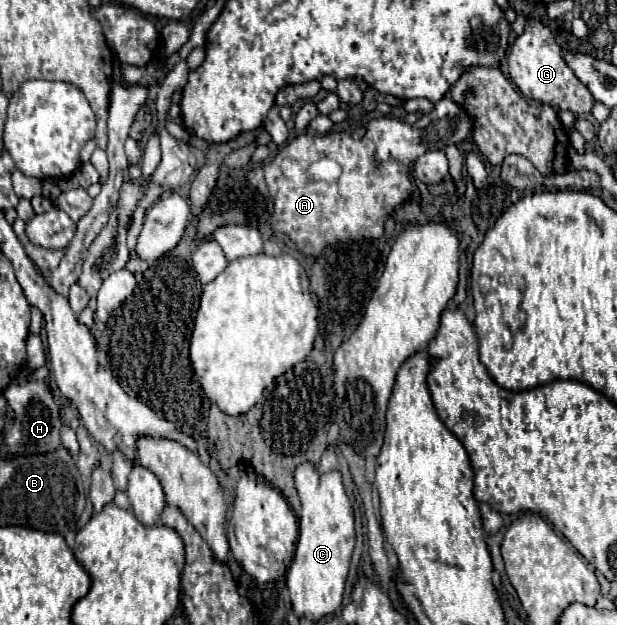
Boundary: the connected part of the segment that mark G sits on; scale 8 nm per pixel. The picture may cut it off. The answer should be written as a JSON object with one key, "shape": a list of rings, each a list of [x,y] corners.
{"shape":[[[539,21],[527,23],[523,35],[515,39],[507,61],[509,61],[509,77],[519,87],[523,97],[539,101],[539,103],[547,103],[557,113],[559,111],[573,111],[575,115],[591,113],[591,107],[595,101],[593,95],[567,67],[561,47],[555,43],[551,31],[543,23]]]}

